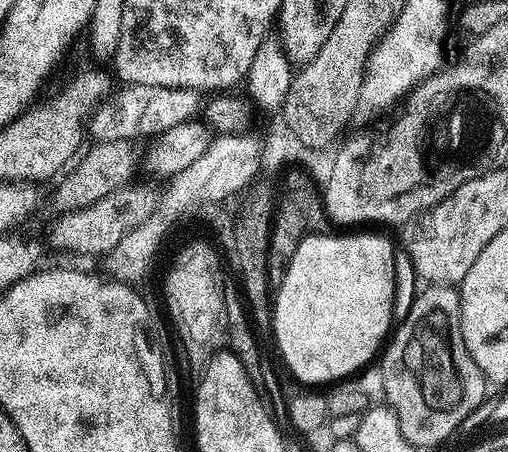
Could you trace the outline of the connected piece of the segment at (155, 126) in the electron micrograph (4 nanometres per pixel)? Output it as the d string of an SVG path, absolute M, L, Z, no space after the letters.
M122 84L112 96L102 100L94 107L88 118L88 134L94 142L120 140L130 142L134 138L143 140L155 134L163 134L176 124L184 124L195 117L199 91L188 88L160 88L156 84Z

